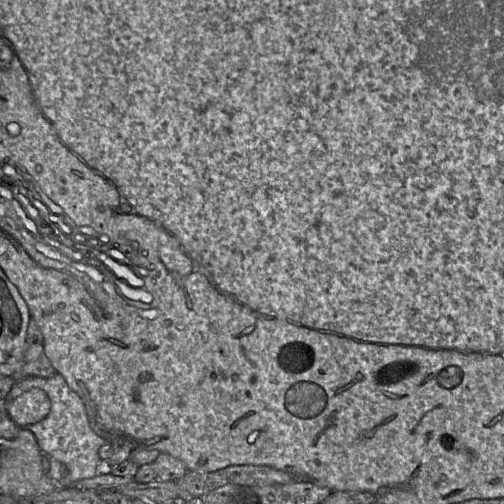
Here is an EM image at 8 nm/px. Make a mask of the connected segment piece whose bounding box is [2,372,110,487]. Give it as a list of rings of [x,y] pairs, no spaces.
[[[57,372],[50,378],[30,376],[16,381],[7,398],[2,402],[10,402],[32,388],[39,388],[46,392],[51,401],[51,409],[45,419],[23,426],[22,429],[29,430],[35,435],[43,455],[65,464],[67,473],[59,482],[69,487],[79,480],[104,475],[106,469],[103,467],[108,467],[108,464],[100,460],[99,449],[110,442],[94,432],[83,400],[69,387],[60,373]]]

